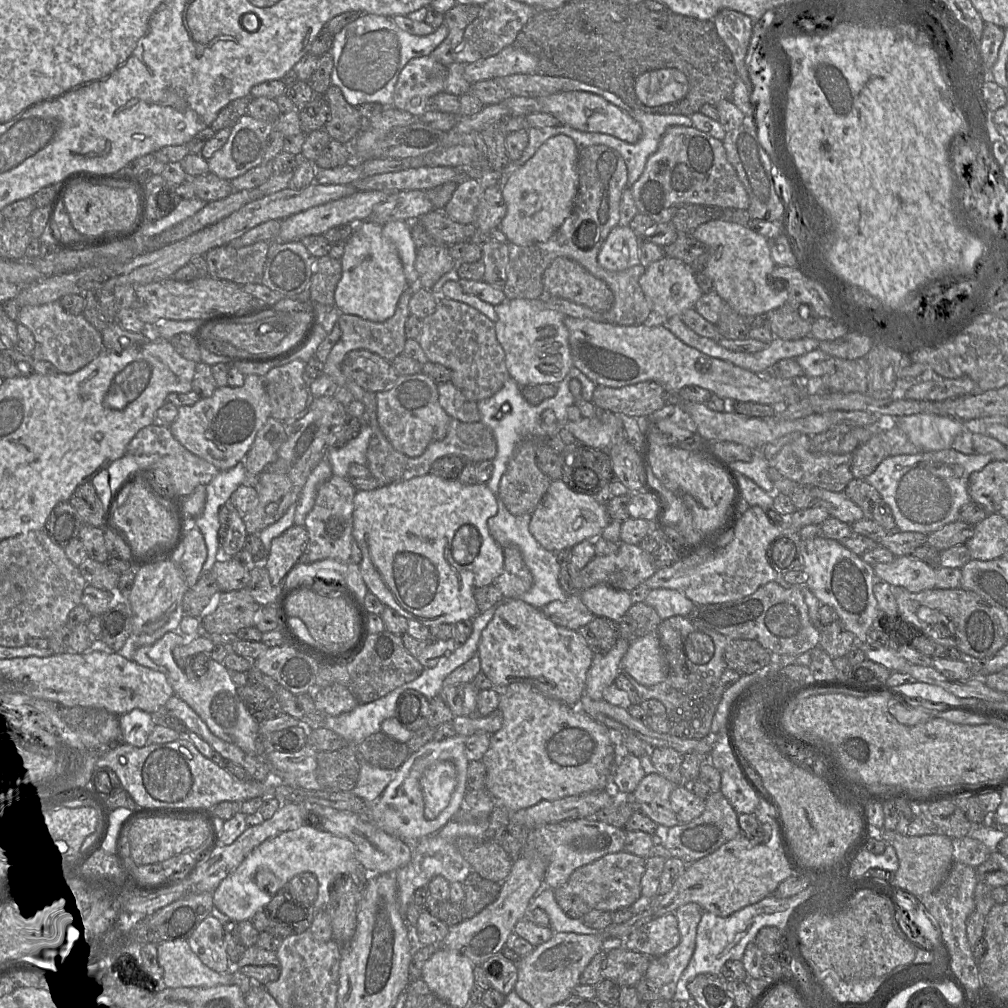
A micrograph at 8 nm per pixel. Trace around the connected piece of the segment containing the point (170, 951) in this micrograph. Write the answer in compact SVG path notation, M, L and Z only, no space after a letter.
M174 939L158 943L157 958L162 969L162 985L158 982L158 988L232 984L230 973L216 972L204 965L187 940Z

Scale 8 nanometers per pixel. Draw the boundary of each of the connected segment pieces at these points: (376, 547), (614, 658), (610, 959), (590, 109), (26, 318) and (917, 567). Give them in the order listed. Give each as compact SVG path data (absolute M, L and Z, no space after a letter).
M429 473L383 485L373 490L356 491L352 533L362 553L362 560L359 564L360 572L368 591L373 593L385 606L394 609L401 616L416 620L427 627L441 623L455 625L460 621L473 620L480 613L474 598L474 590L493 584L504 570L504 548L491 536L487 524L488 519L495 516L497 511L497 499L486 484L464 485L458 479L447 480Z
M618 638L615 646L604 655L594 655L587 672L585 694L593 700L602 700L605 688L615 682L621 672L621 661L630 646L624 638Z
M620 947L606 952L602 968L603 979L608 979L619 987L634 986L645 978L650 957Z
M568 91L537 98L540 104L539 112L552 114L562 125L584 132L609 134L628 143L636 143L642 136L641 125L631 115L600 95L584 91Z
M59 301L19 308L17 322L27 327L35 340L33 360L50 362L58 372L72 374L89 364L104 348L101 333L82 314L67 313Z
M905 555L895 557L888 563L873 565L877 580L887 582L891 586L904 587L911 593L935 588L937 568Z

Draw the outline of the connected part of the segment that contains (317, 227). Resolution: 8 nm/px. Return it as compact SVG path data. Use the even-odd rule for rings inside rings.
M378 190L356 191L338 200L314 206L282 220L280 231L274 240L280 243L299 241L310 235L324 235L329 229L339 225L357 224L369 219L373 209L390 194Z

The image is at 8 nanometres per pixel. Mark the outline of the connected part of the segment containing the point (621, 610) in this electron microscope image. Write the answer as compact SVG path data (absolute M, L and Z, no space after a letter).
M607 585L593 586L579 596L595 617L612 621L618 621L632 606L630 592Z

